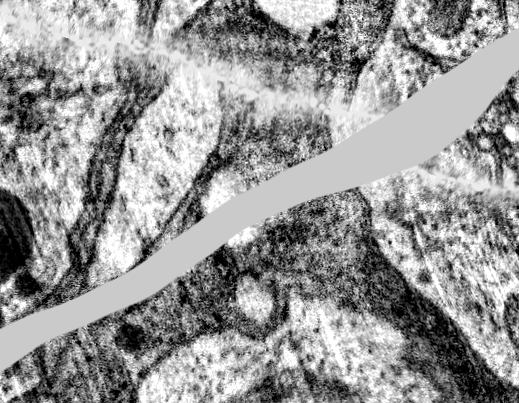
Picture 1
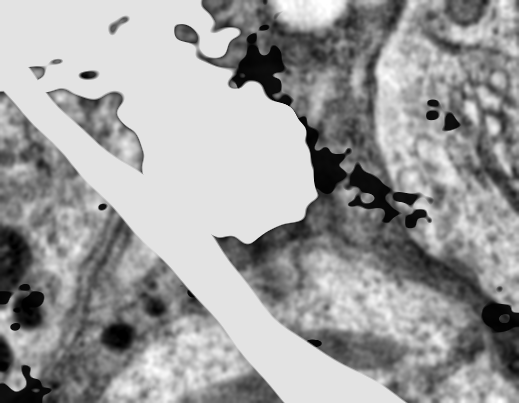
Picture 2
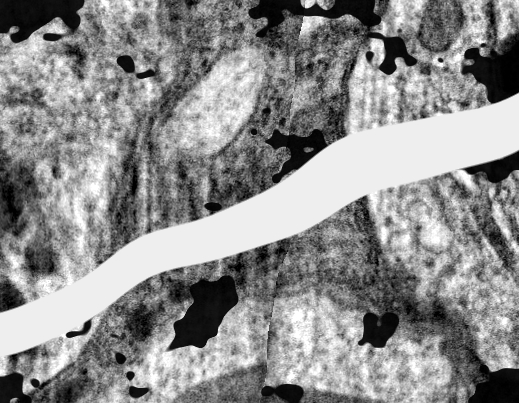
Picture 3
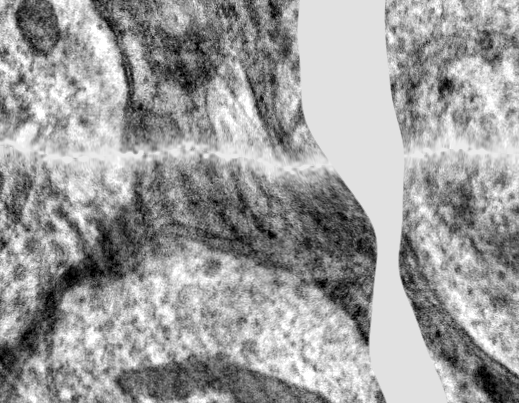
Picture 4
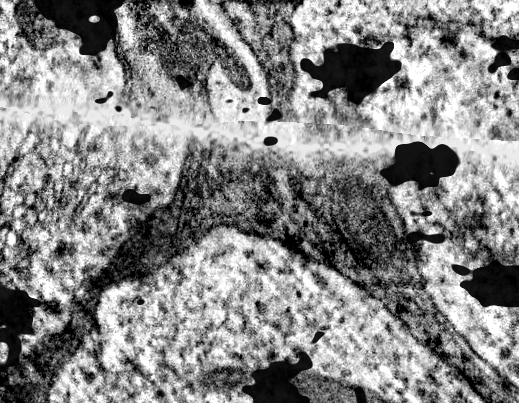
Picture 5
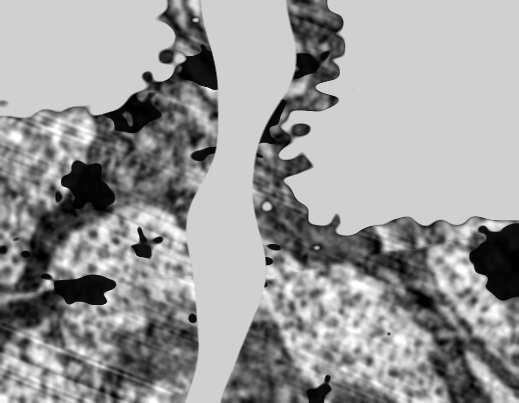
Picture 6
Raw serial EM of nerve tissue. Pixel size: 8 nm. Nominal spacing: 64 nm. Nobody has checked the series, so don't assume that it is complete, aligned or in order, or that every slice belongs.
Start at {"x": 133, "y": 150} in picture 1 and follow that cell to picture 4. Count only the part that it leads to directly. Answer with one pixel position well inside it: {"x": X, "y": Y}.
{"x": 232, "y": 107}

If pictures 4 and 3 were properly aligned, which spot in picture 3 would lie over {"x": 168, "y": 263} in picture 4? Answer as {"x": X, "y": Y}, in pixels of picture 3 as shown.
{"x": 337, "y": 298}

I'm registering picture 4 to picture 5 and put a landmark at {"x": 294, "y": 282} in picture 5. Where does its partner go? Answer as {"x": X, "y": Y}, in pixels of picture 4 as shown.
{"x": 247, "y": 282}

